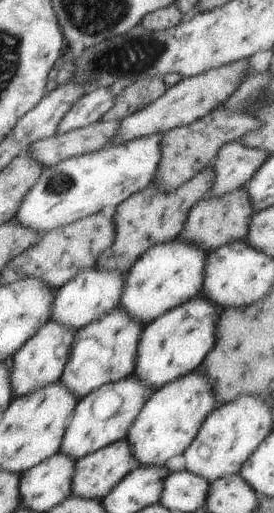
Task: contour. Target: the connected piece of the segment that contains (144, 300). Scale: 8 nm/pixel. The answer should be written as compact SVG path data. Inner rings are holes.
M177 237L173 242L149 248L125 275L125 288L119 298L119 308L133 320L147 325L201 293L206 262L205 250L187 244Z

